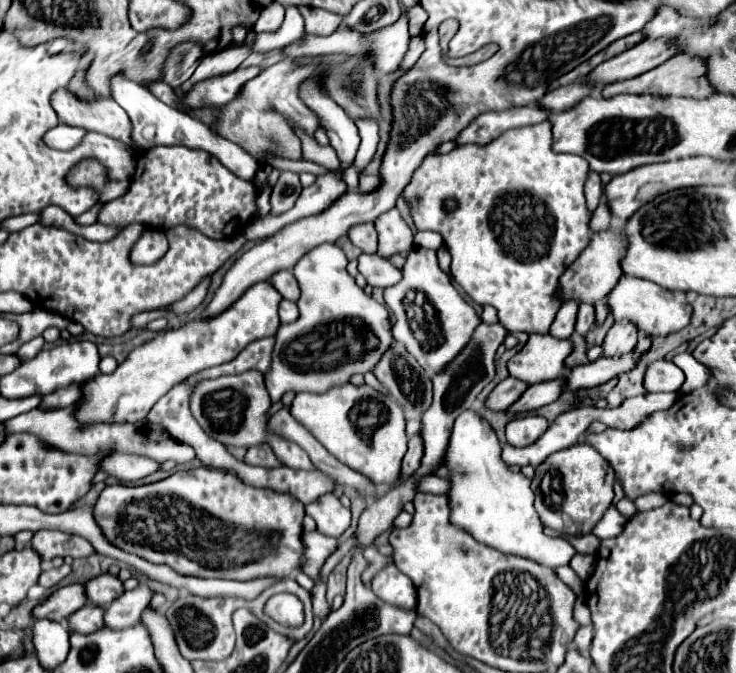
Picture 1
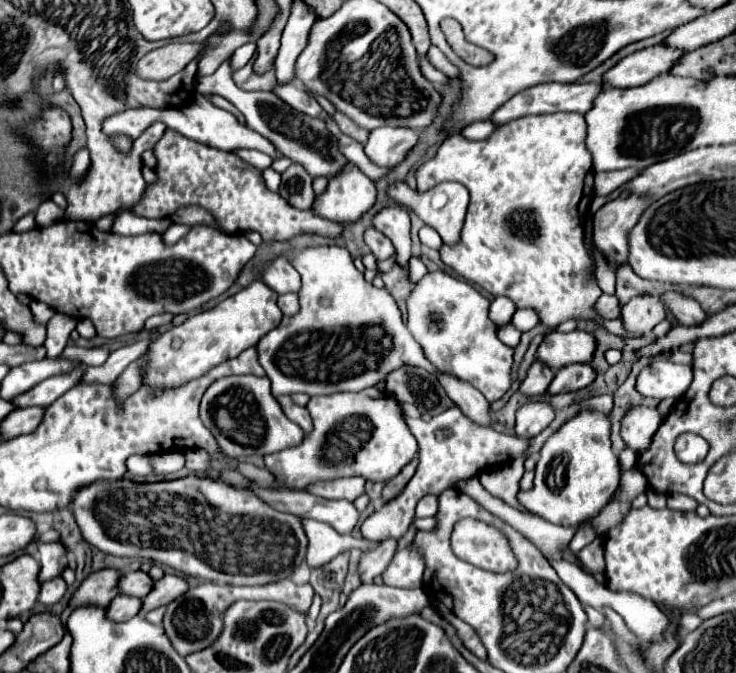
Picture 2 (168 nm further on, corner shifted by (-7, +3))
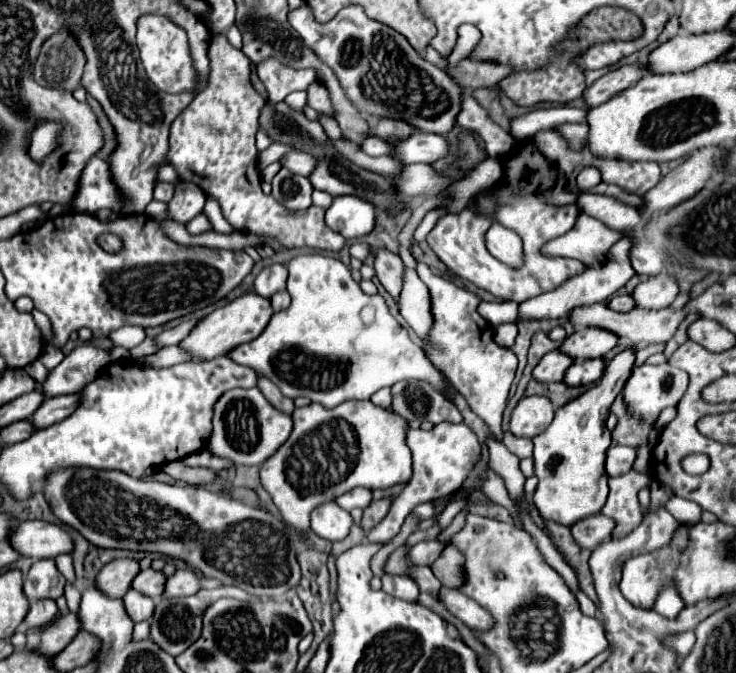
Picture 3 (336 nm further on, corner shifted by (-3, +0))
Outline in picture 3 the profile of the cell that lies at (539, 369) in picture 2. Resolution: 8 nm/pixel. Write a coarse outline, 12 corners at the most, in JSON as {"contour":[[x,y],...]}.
{"contour":[[551,351],[533,369],[533,379],[557,383],[571,357]]}

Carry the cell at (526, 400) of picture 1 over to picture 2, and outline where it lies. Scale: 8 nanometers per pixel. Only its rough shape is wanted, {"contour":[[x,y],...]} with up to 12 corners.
{"contour":[[569,364],[555,374],[549,394],[573,392],[595,380],[591,364]]}

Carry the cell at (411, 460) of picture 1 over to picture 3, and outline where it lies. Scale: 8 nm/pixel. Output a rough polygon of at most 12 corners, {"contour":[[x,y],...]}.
{"contour":[[391,497],[371,501],[363,513],[361,527],[365,531],[385,517]]}

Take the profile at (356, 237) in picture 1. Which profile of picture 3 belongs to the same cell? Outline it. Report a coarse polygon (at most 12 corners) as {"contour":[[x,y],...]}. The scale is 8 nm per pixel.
{"contour":[[389,249],[375,251],[383,287],[399,299],[403,261]]}

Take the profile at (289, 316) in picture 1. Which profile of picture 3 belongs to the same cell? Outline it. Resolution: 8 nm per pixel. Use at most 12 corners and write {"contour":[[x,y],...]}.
{"contour":[[279,291],[271,297],[275,311],[287,309],[291,303],[287,291]]}

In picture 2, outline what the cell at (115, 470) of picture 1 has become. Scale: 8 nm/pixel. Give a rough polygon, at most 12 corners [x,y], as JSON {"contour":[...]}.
{"contour":[[179,452],[153,456],[153,472],[167,474],[185,466]]}

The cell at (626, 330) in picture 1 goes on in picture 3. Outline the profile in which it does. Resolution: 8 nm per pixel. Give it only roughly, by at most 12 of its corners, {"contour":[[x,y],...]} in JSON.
{"contour":[[669,275],[651,277],[635,287],[637,309],[669,307],[679,287]]}

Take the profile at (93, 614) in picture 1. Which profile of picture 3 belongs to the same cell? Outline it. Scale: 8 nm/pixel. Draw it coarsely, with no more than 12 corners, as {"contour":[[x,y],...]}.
{"contour":[[129,589],[123,605],[135,623],[149,619],[155,601]]}

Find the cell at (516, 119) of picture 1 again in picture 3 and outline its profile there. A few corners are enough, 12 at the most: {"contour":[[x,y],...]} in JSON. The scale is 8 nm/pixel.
{"contour":[[625,65],[597,79],[583,93],[589,109],[599,107],[645,73]]}

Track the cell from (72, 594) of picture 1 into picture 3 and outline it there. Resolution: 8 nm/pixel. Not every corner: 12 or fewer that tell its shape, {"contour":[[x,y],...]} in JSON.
{"contour":[[115,559],[95,585],[121,599],[139,573],[139,561]]}

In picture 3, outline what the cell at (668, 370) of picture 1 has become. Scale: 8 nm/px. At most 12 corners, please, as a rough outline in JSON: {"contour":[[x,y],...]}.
{"contour":[[665,365],[635,367],[623,397],[653,423],[675,407],[689,375]]}

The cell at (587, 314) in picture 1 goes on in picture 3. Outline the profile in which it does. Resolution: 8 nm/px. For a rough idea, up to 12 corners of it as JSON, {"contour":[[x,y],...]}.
{"contour":[[615,295],[609,299],[607,307],[613,311],[631,311],[631,295]]}

